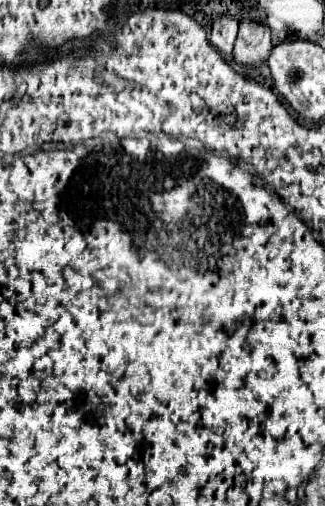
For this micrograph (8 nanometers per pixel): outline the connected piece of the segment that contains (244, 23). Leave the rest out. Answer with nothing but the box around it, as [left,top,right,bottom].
[232,20,272,66]

